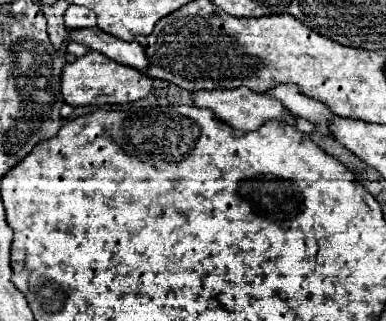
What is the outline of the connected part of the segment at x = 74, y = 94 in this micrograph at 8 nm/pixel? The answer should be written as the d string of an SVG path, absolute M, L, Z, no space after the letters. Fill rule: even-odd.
M87 51L81 59L75 59L65 65L61 75L61 93L69 105L125 105L147 97L153 91L153 79L141 73L139 69L115 63L103 53Z

